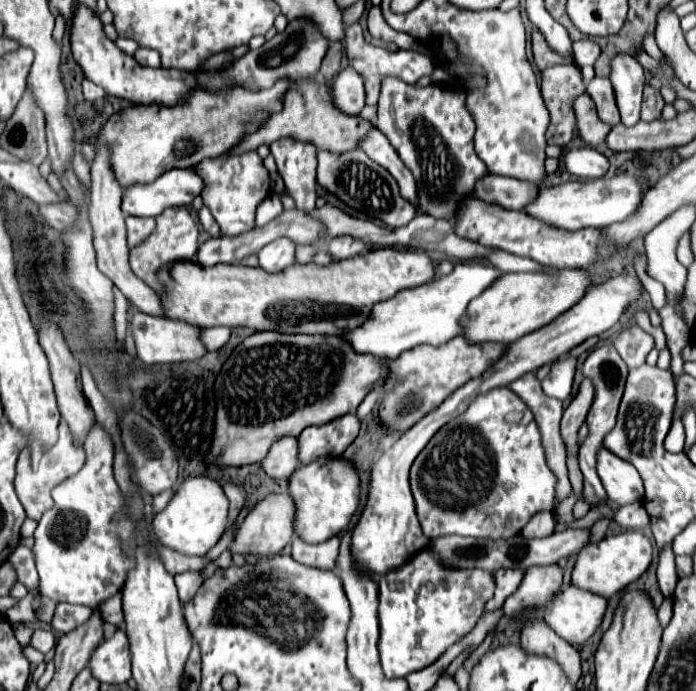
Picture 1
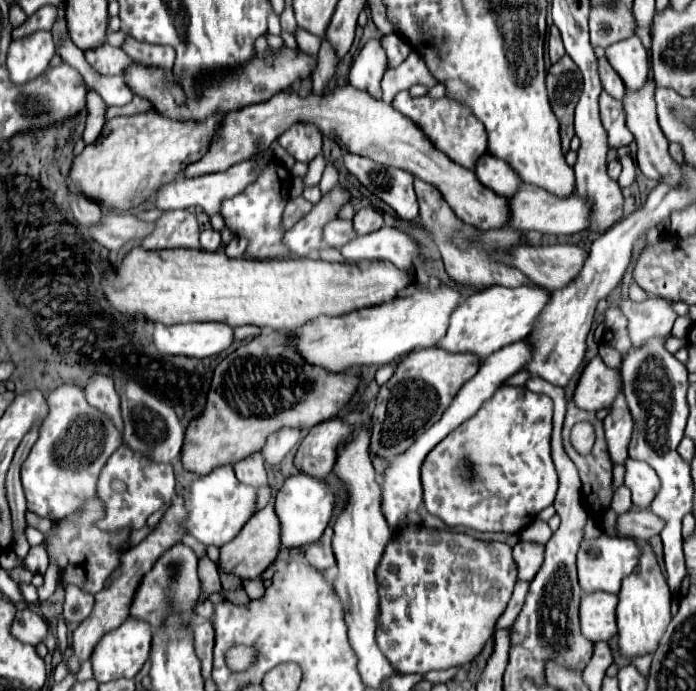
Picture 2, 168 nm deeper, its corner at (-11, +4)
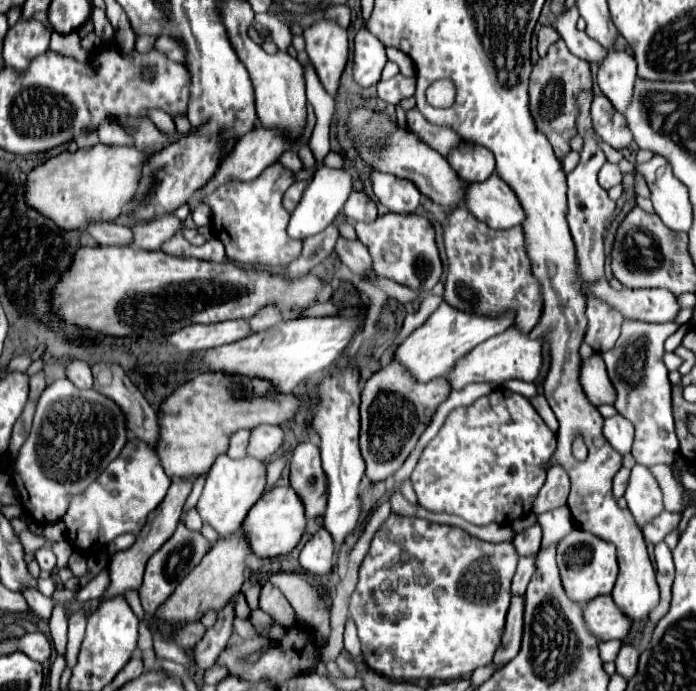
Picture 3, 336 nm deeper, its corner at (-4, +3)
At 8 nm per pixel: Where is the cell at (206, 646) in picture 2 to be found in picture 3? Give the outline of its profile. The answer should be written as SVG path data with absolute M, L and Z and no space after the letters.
M230 602L224 610L218 612L218 620L216 624L206 630L204 638L198 642L196 650L194 650L194 658L196 658L196 664L206 670L210 668L216 660L218 660L218 654L226 648L228 644L228 638L232 636L234 632L234 602Z

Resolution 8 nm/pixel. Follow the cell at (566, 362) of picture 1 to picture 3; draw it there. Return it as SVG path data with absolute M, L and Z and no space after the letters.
M508 328L506 332L492 336L488 338L488 342L482 342L480 346L476 346L476 350L468 354L468 358L460 358L460 362L456 362L456 366L448 374L444 374L444 378L450 384L450 390L460 390L472 382L488 382L488 384L502 386L506 380L512 380L512 378L534 382L542 366L540 348L542 348L542 338L532 340L530 334L524 334L516 328Z

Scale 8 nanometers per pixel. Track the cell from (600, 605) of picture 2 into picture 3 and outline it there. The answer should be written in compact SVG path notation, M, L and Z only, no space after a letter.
M596 596L584 604L584 620L598 640L624 640L632 622L620 614L612 596Z

